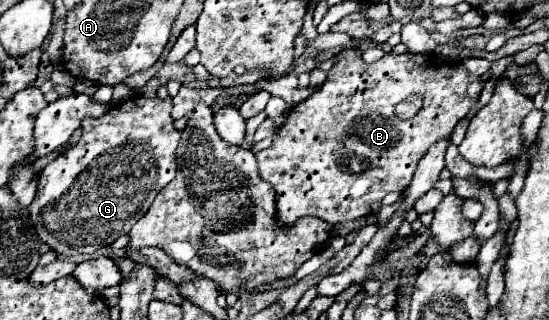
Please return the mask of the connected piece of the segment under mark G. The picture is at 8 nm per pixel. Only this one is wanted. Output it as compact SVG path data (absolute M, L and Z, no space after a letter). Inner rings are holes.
M132 97L106 111L102 117L86 117L82 121L82 139L48 163L38 179L38 191L30 205L30 219L42 243L48 243L50 249L62 257L92 255L114 243L120 235L130 233L132 225L146 213L158 191L176 175L176 145L180 141L180 131L174 127L170 111L172 97Z

